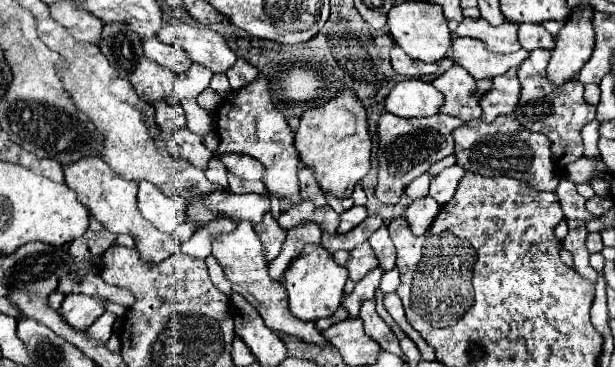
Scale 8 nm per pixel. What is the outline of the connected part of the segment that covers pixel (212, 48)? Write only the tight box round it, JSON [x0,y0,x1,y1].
[158,19,236,73]

